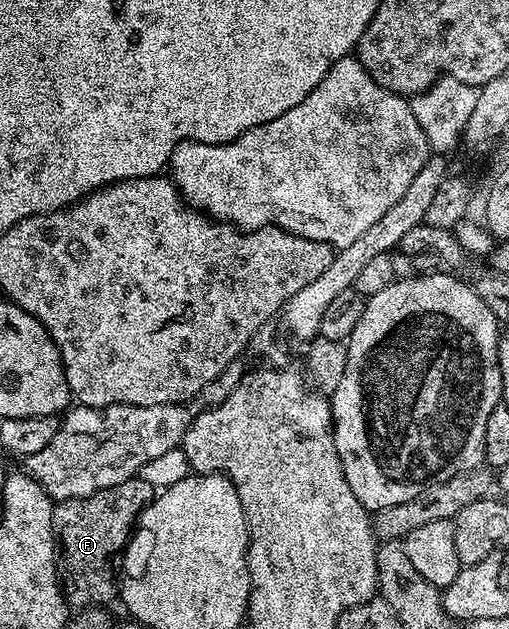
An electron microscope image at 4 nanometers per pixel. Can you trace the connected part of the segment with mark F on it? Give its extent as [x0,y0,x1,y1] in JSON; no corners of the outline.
[54,475,156,610]

